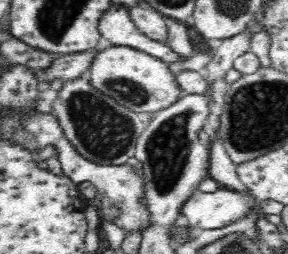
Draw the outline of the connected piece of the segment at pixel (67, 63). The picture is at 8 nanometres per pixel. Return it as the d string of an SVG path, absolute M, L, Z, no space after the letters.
M94 48L84 52L59 55L48 70L44 70L43 74L42 70L36 70L36 75L47 83L52 83L56 78L68 82L88 72L92 60L96 58L96 52Z

